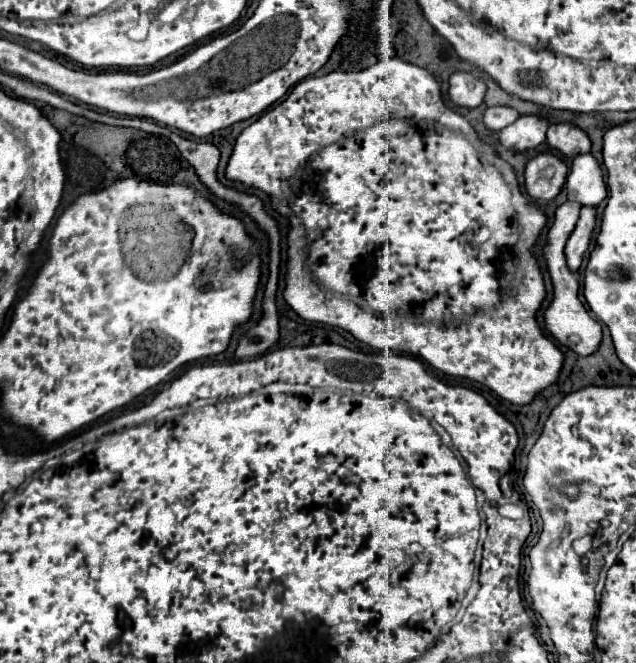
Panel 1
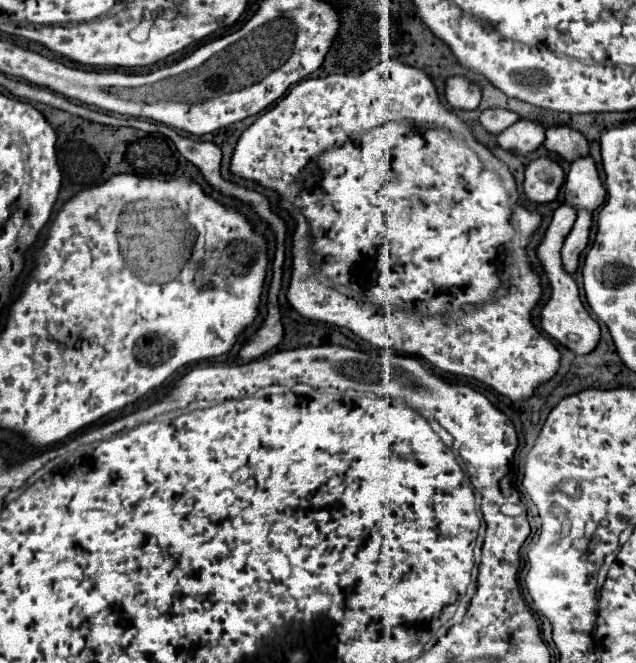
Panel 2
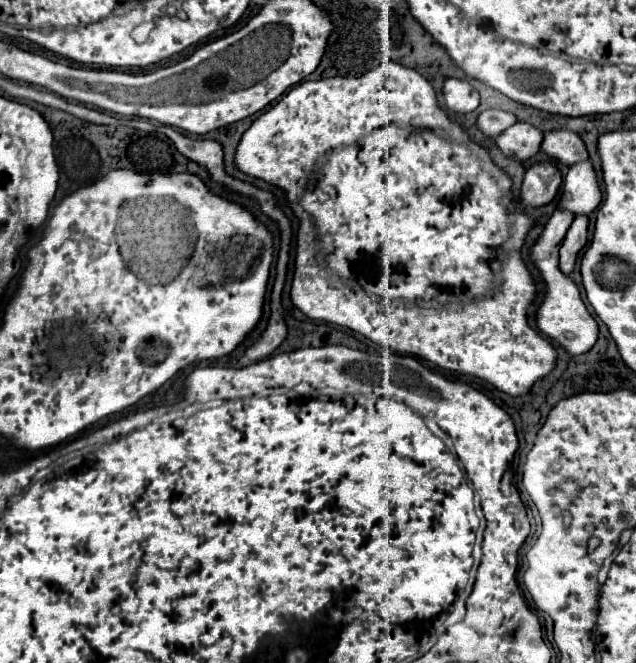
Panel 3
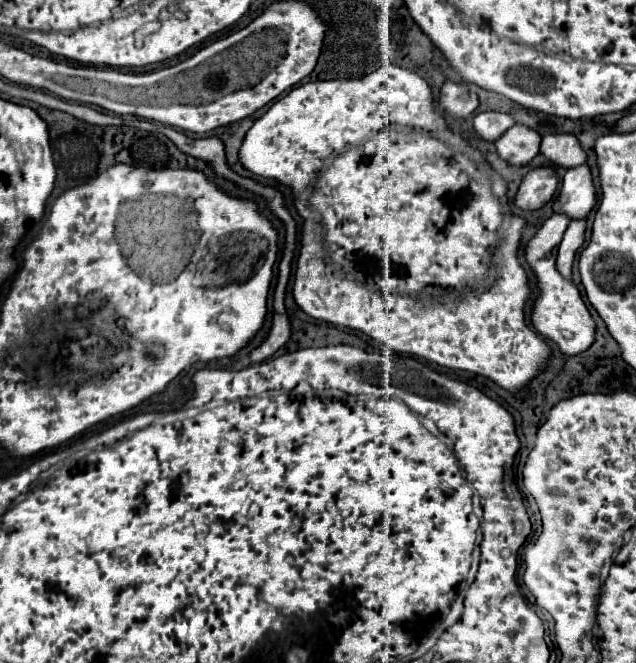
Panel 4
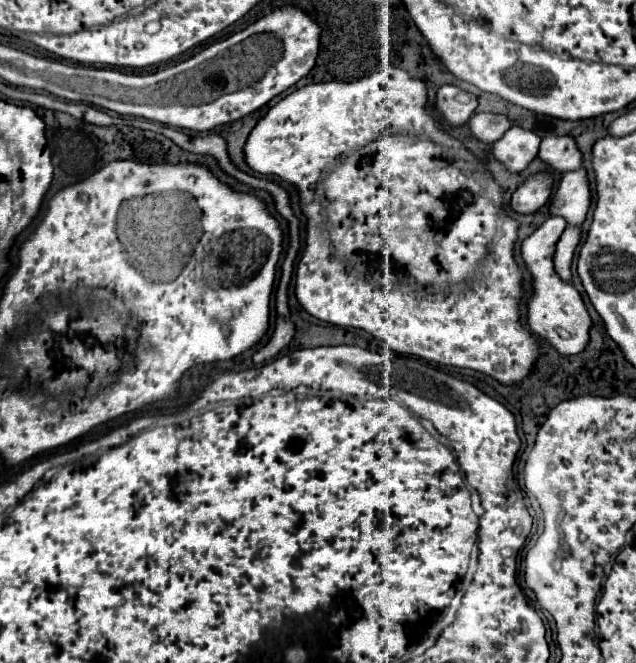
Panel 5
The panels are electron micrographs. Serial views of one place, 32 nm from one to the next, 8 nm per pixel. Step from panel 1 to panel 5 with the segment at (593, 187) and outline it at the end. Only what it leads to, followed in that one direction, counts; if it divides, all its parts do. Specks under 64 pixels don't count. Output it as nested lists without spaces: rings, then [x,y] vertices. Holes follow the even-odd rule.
[[[586,168],[566,172],[552,196],[550,214],[564,216],[568,224],[582,224],[592,204],[592,188]]]

